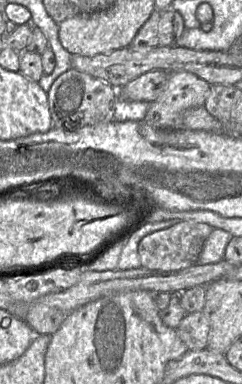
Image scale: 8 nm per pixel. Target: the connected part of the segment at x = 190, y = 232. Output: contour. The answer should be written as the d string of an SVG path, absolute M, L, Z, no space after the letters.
M182 220L166 229L152 232L139 242L141 266L149 270L178 271L198 263L204 243L214 228L206 223Z

